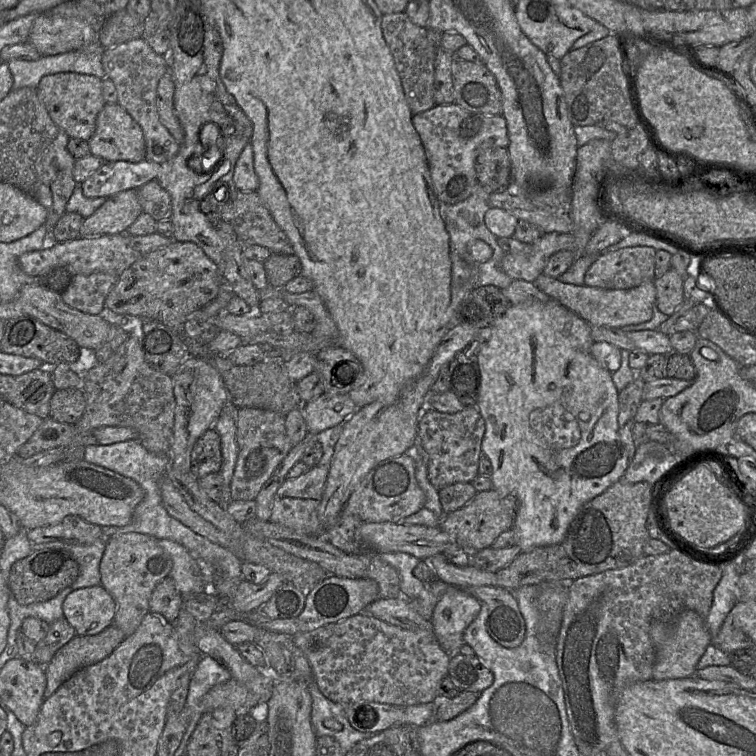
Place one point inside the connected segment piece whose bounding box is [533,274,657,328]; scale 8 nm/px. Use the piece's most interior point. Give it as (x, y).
(599, 307)

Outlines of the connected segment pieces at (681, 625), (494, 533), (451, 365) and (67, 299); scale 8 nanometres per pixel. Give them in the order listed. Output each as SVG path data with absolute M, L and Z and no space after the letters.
M683 610L671 618L659 618L650 625L656 659L652 679L655 681L687 678L695 675L697 664L712 643L705 619L693 610Z
M495 489L477 492L465 506L443 515L439 528L451 535L468 552L477 552L490 547L504 531L511 529L518 508L514 497Z
M476 337L448 363L450 391L465 406L475 406L480 373L477 362L485 337Z
M96 272L76 274L61 298L69 307L90 315L101 315L105 299L115 285L118 276Z

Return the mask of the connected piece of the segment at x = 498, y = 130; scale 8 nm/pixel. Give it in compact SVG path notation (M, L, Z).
M456 103L435 105L414 114L412 123L423 144L435 196L439 203L456 204L467 199L478 185L475 162L480 149L508 147L508 131L503 115L470 112Z

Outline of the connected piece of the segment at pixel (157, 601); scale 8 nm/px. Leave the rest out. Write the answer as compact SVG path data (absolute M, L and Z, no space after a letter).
M169 576L156 585L149 602L150 611L160 614L169 623L177 619L182 605L182 594Z

